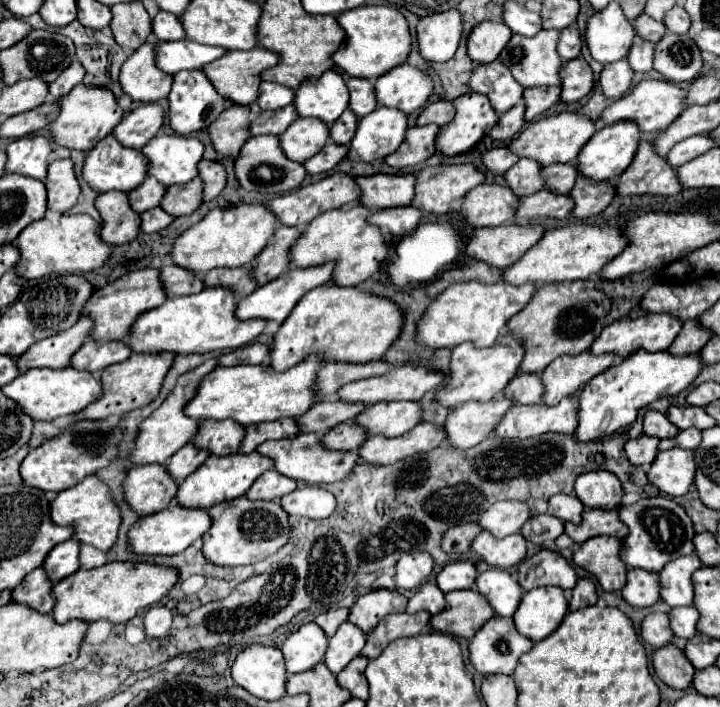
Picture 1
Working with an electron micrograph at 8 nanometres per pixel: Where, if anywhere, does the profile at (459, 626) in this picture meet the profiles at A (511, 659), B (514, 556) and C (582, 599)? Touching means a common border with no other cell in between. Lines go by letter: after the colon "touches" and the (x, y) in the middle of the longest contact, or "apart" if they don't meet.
A: touches (482, 625)
B: apart
C: apart

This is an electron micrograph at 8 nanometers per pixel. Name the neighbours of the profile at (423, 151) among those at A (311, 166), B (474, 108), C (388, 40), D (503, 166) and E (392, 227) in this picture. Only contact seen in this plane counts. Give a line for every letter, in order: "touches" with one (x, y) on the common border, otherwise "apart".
A: apart
B: touches (434, 140)
C: apart
D: apart
E: apart

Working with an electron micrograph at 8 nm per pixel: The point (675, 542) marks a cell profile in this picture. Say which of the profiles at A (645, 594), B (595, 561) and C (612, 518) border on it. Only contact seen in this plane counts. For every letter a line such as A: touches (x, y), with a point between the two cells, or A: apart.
A: touches (643, 569)
B: touches (620, 557)
C: touches (622, 522)

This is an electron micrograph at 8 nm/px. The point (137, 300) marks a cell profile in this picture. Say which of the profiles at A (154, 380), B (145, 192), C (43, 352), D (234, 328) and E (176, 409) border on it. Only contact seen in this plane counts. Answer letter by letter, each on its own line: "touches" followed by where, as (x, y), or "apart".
A: apart
B: apart
C: touches (92, 324)
D: touches (143, 313)
E: apart

